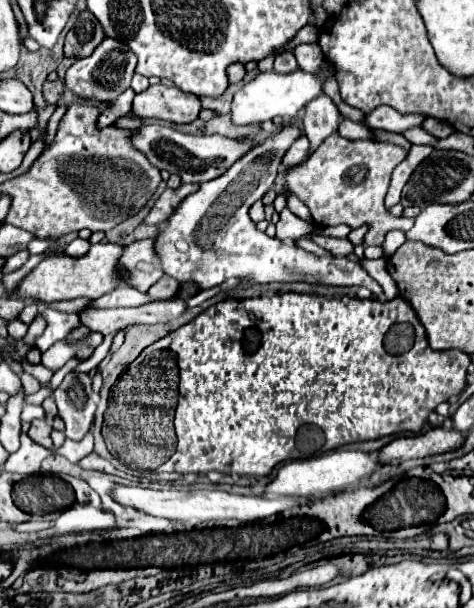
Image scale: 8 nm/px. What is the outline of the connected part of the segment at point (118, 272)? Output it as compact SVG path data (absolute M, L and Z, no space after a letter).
M96 243L96 245L90 245L88 253L78 259L74 259L66 253L48 257L20 283L18 293L24 299L32 297L32 299L40 299L46 303L68 301L68 299L76 299L76 297L98 299L124 285L128 271L120 265L122 251L124 251L124 245L120 245L120 243Z

